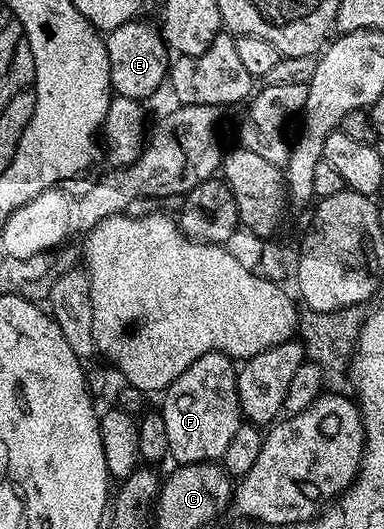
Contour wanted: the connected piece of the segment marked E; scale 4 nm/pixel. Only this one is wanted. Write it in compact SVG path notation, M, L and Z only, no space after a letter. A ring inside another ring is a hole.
M135 19L105 34L108 63L110 64L110 88L119 97L145 102L158 88L163 88L168 77L168 50L157 24L149 25L143 19Z

